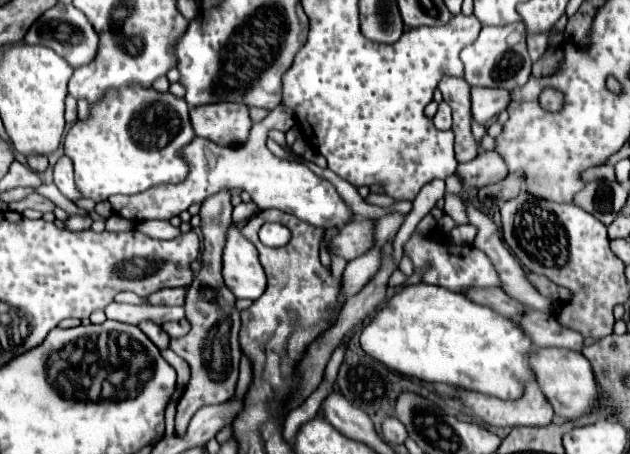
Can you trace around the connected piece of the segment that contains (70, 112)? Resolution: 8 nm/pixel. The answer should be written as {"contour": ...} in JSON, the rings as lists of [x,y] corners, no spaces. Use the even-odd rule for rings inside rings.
{"contour":[[[67,95],[66,100],[65,100],[65,121],[68,122],[68,126],[70,124],[74,124],[76,122],[76,98],[71,95]]]}

